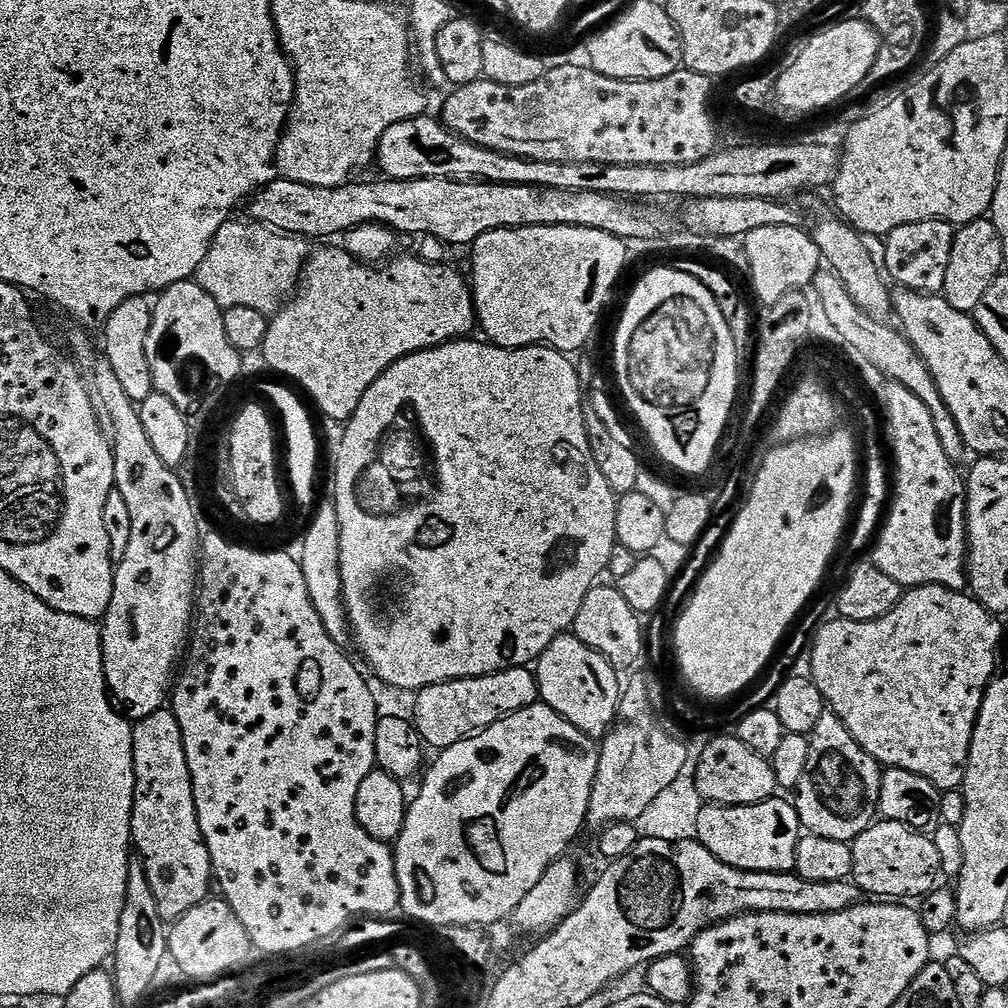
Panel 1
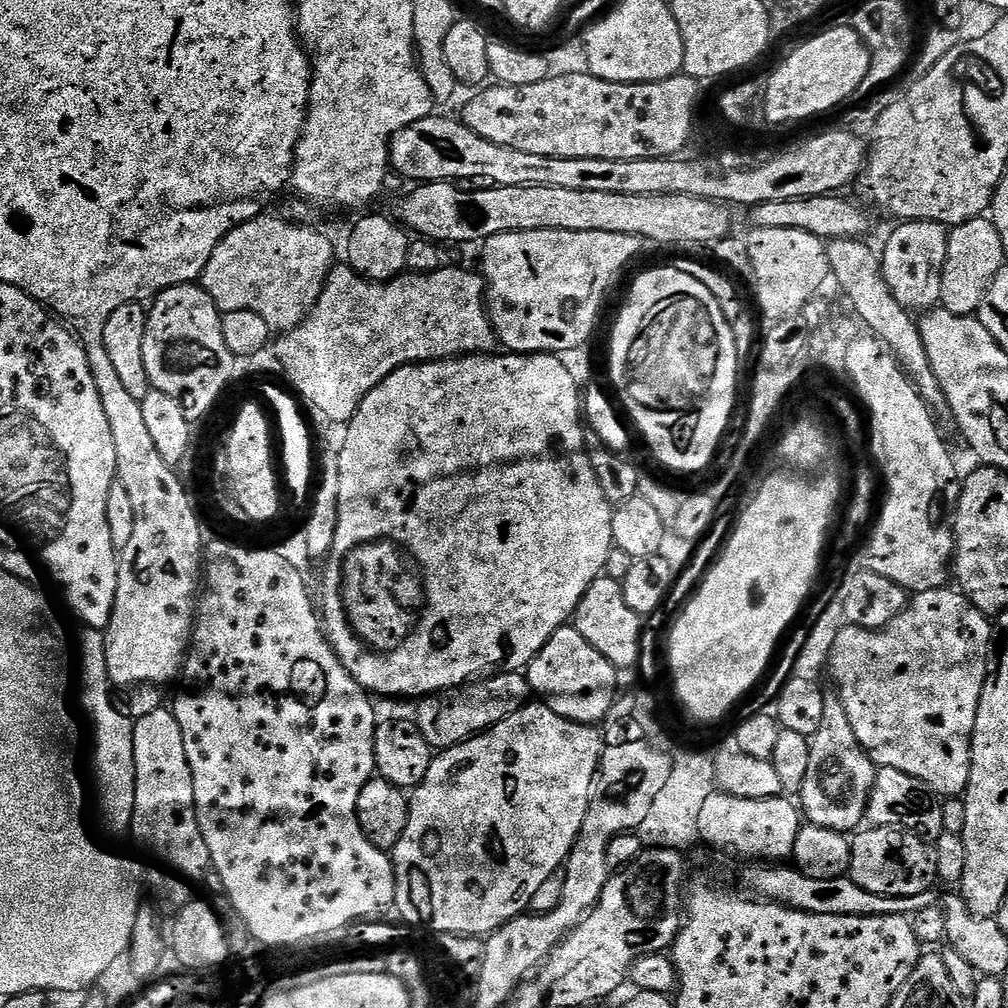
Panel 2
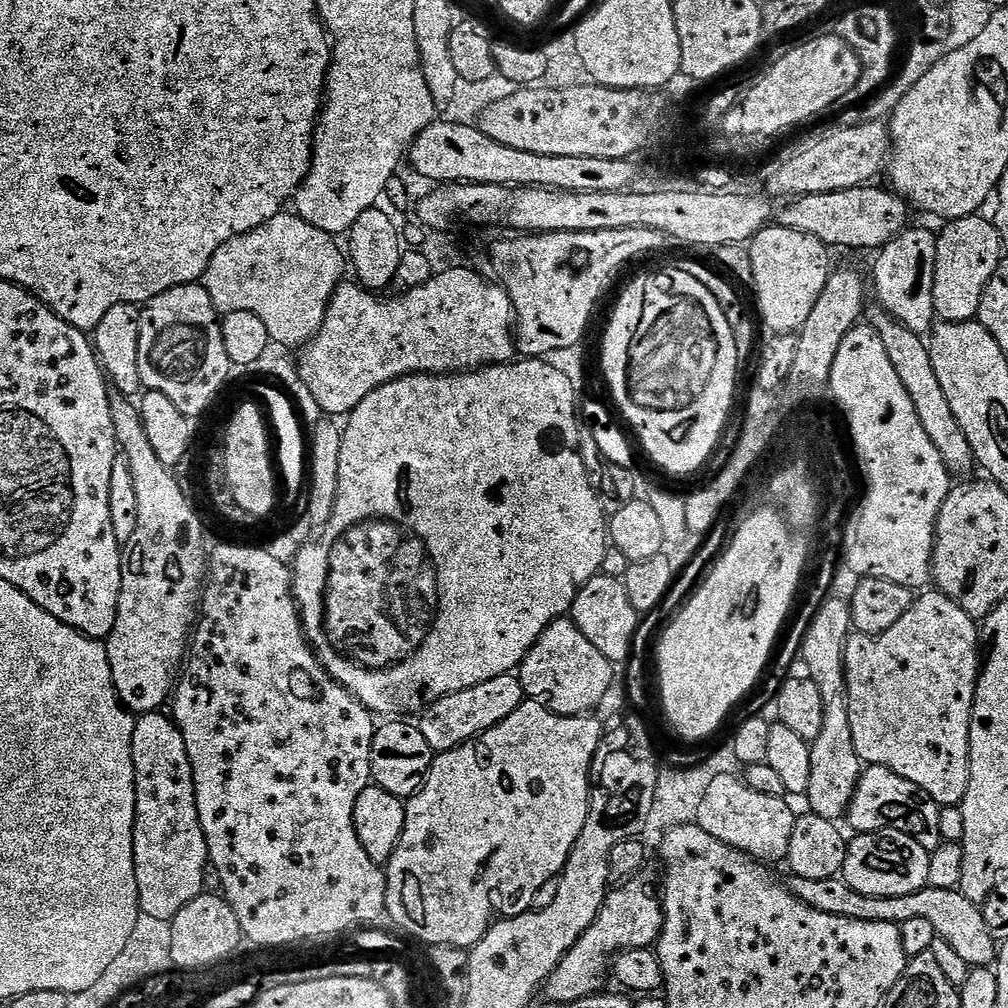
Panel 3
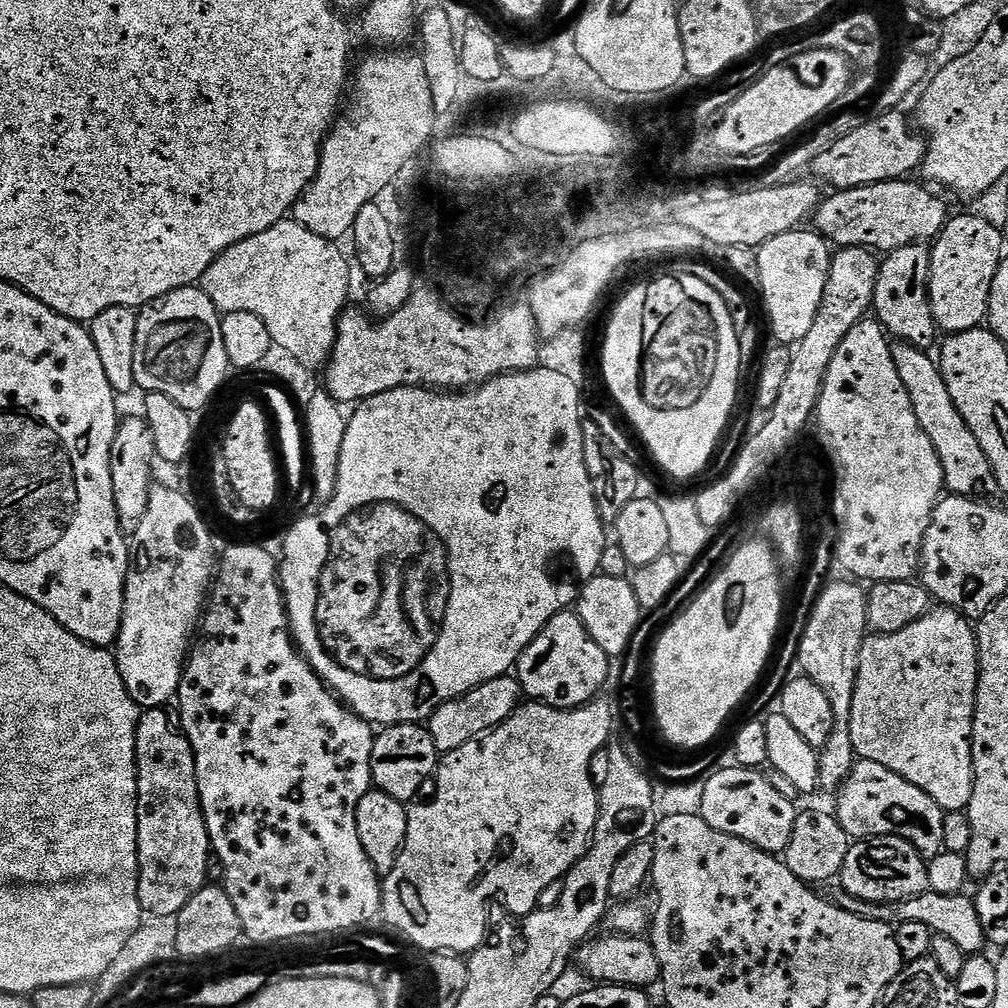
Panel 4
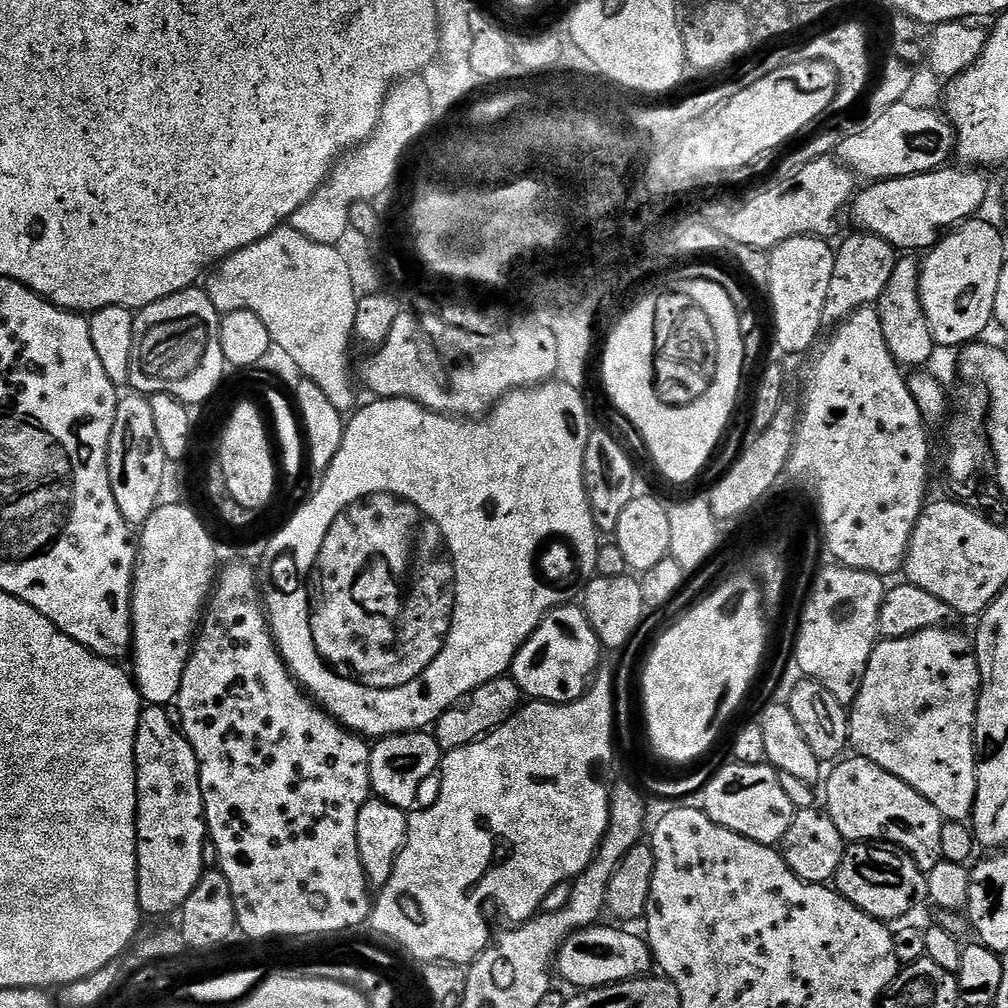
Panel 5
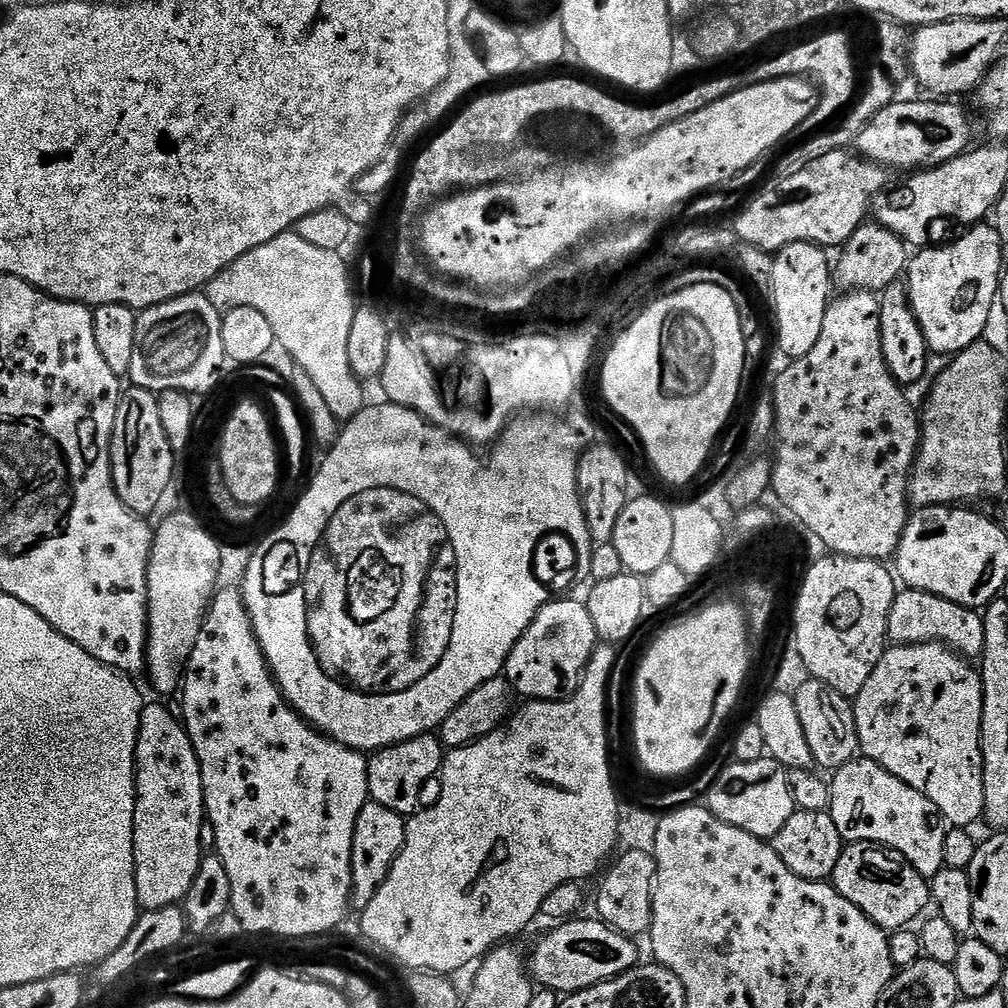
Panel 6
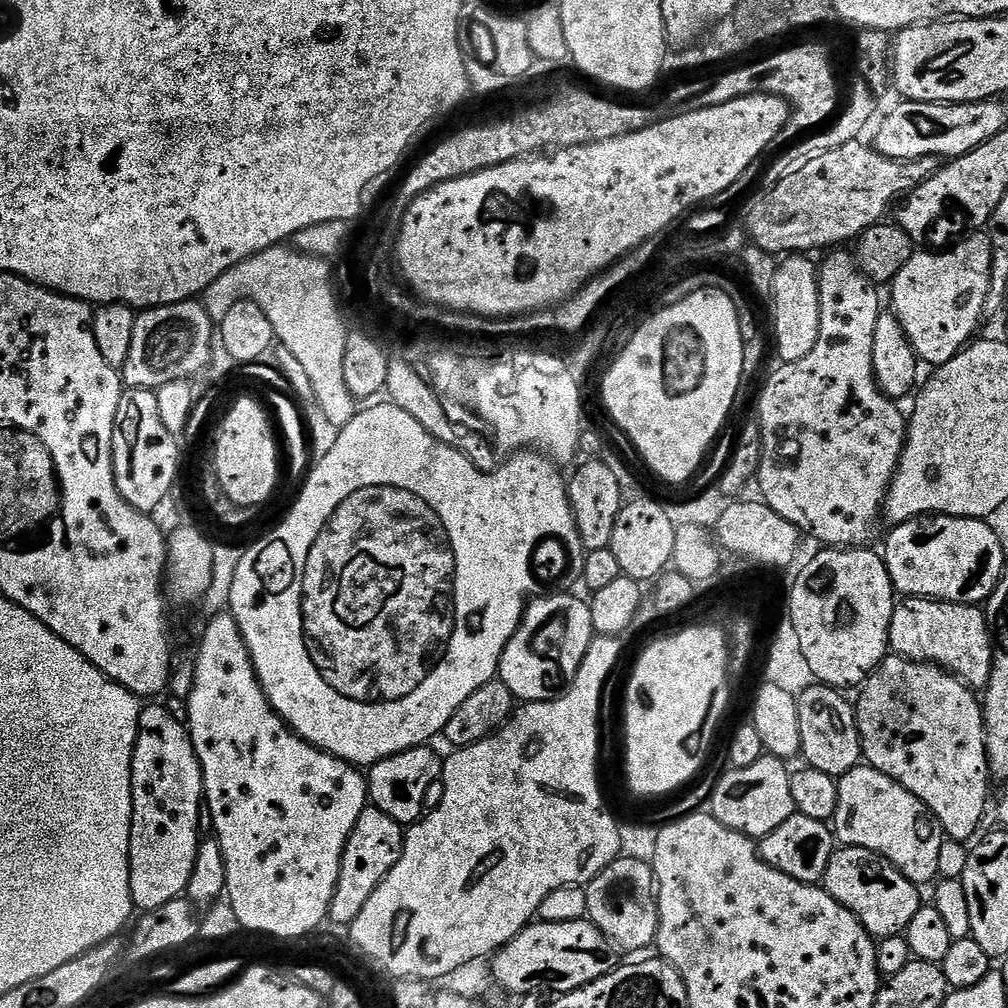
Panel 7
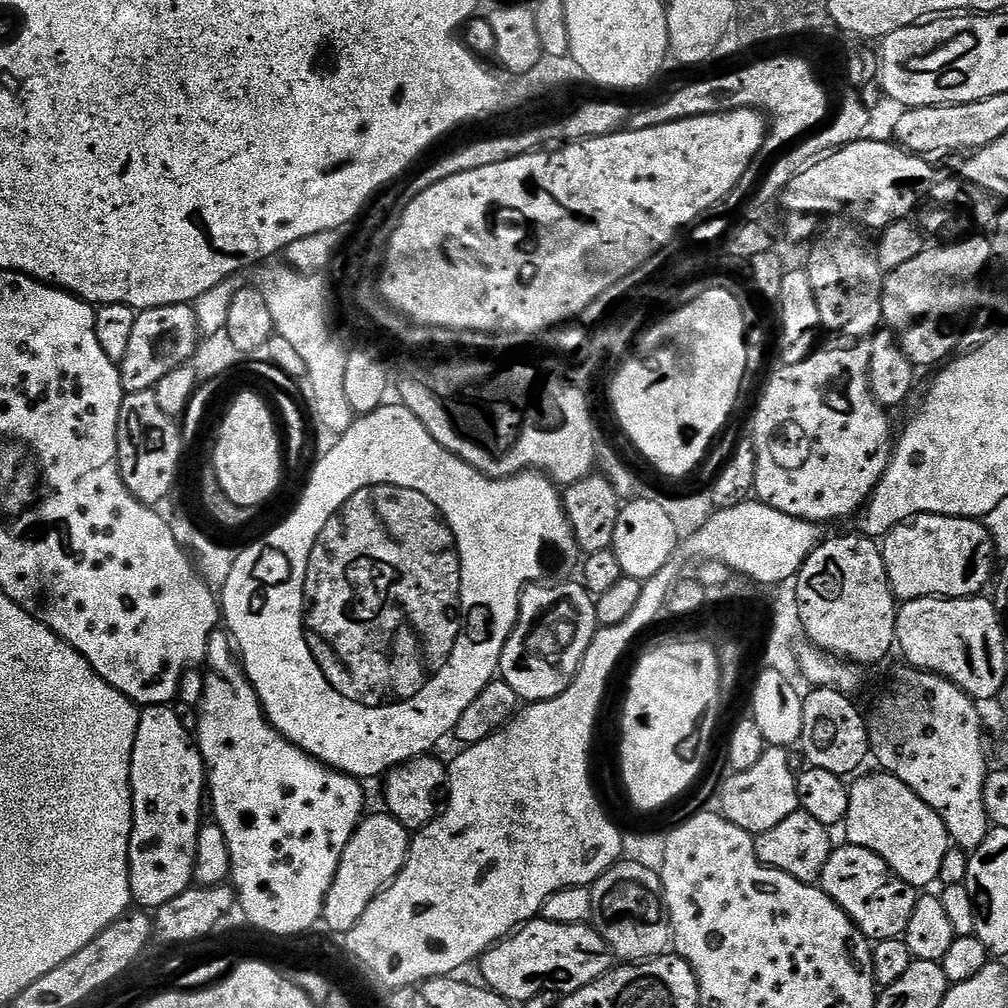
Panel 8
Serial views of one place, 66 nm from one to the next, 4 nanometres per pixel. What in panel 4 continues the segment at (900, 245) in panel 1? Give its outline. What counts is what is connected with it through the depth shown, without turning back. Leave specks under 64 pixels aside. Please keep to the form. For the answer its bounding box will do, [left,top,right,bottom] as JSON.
[872,243,938,350]

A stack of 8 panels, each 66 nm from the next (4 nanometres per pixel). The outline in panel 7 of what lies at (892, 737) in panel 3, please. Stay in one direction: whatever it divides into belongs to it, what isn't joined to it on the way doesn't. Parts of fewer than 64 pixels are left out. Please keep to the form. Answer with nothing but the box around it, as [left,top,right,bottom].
[854,654,990,841]

